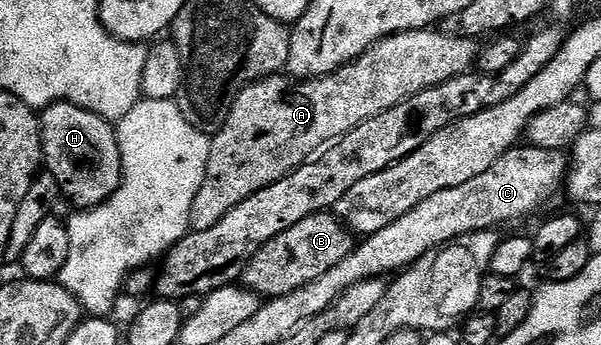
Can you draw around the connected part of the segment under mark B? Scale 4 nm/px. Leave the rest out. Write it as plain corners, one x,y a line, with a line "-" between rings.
336,213
312,214
307,220
299,220
295,228
287,228
287,232
279,232
247,264
241,274
240,281
245,289
260,294
262,299
287,296
287,292
295,292
295,288
303,288
303,284
311,284
311,280
319,280
323,272
331,272
335,264
339,264
353,251
355,235

